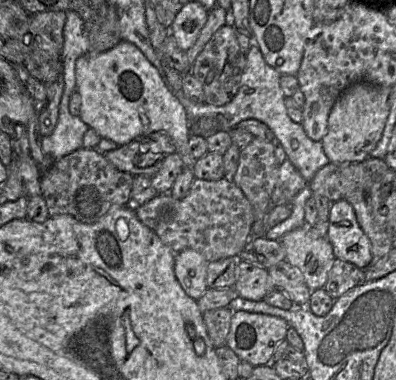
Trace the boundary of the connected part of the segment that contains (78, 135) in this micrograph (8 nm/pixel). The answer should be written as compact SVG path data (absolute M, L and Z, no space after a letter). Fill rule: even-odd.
M64 86L62 98L59 106L58 122L49 136L42 138L41 147L46 157L56 161L69 153L83 148L83 137L85 132L90 128L85 124L80 116L73 116L69 110L69 102L72 92L66 92L66 86Z

